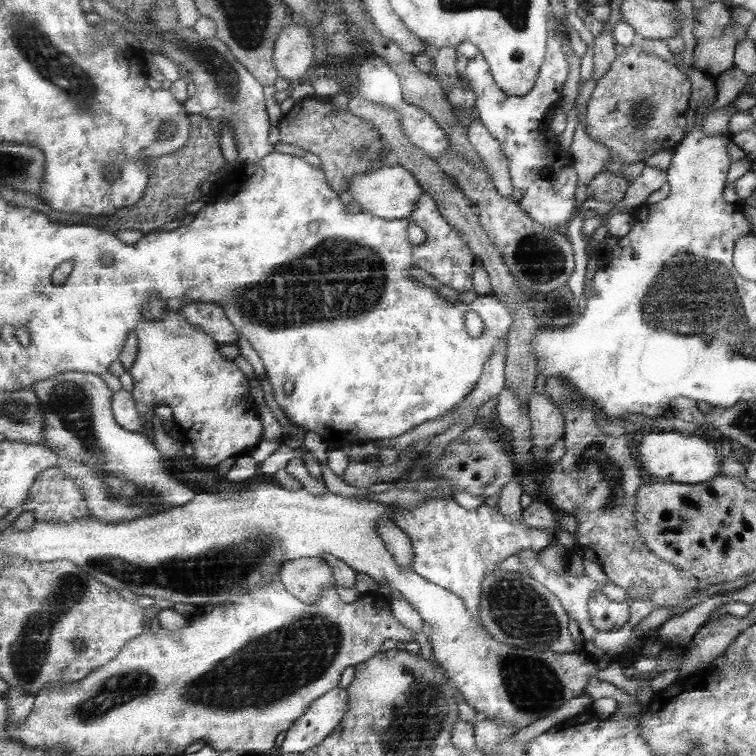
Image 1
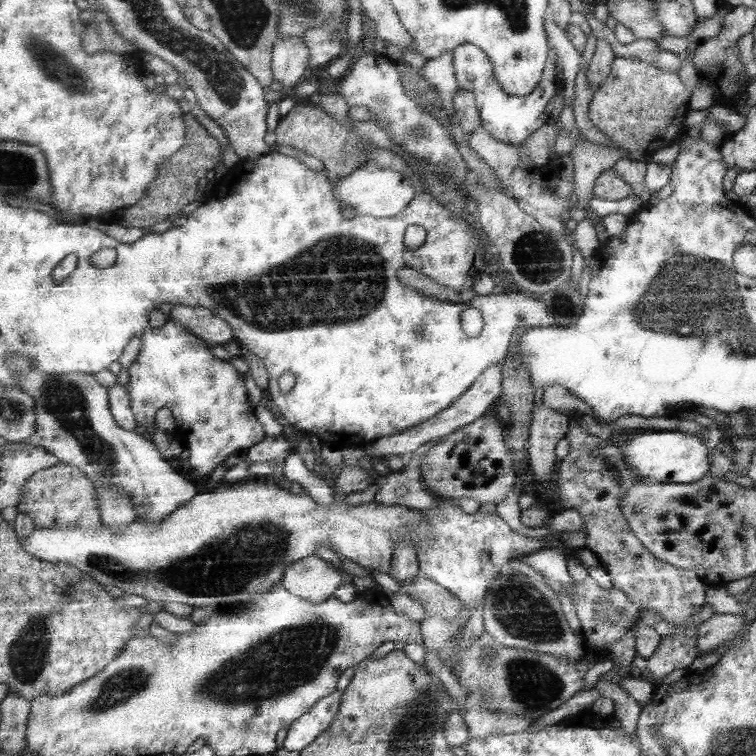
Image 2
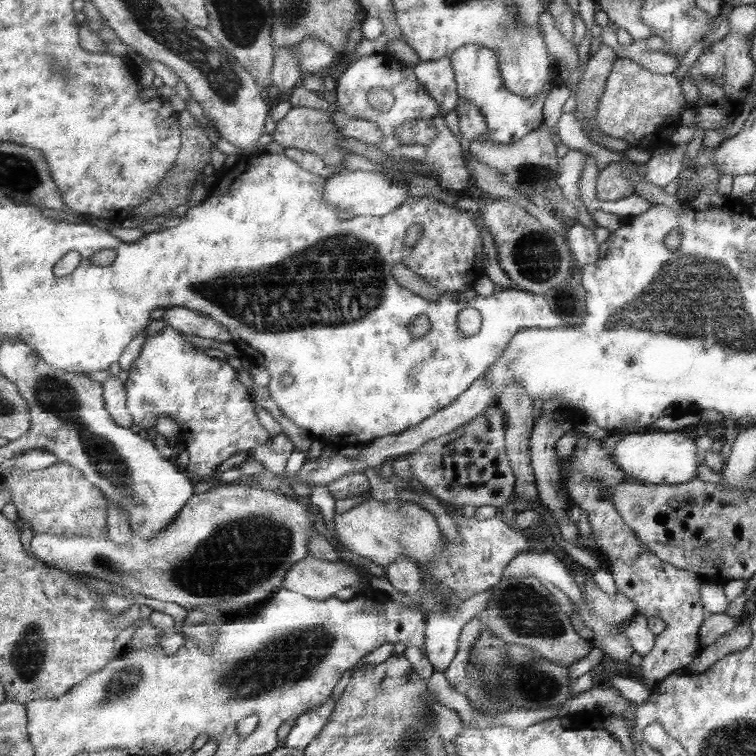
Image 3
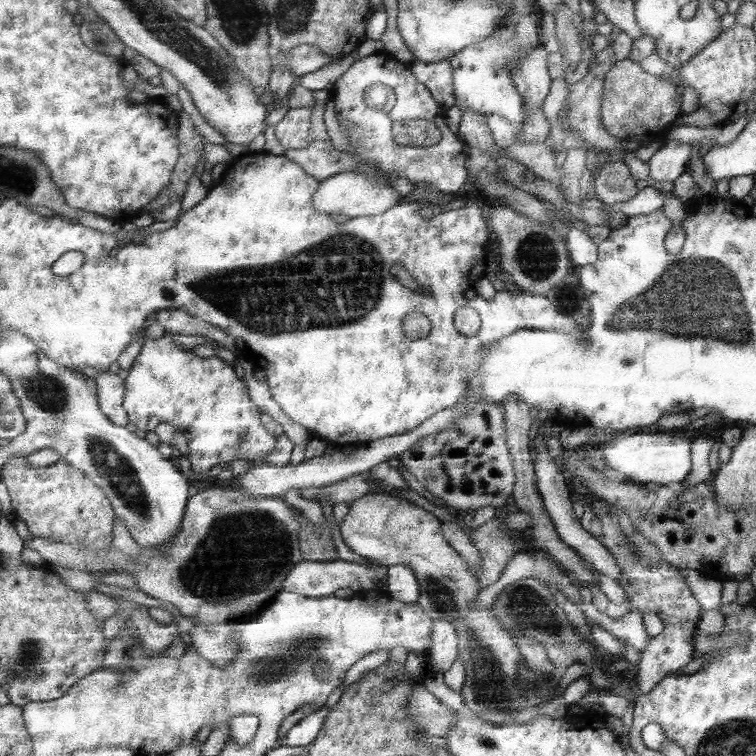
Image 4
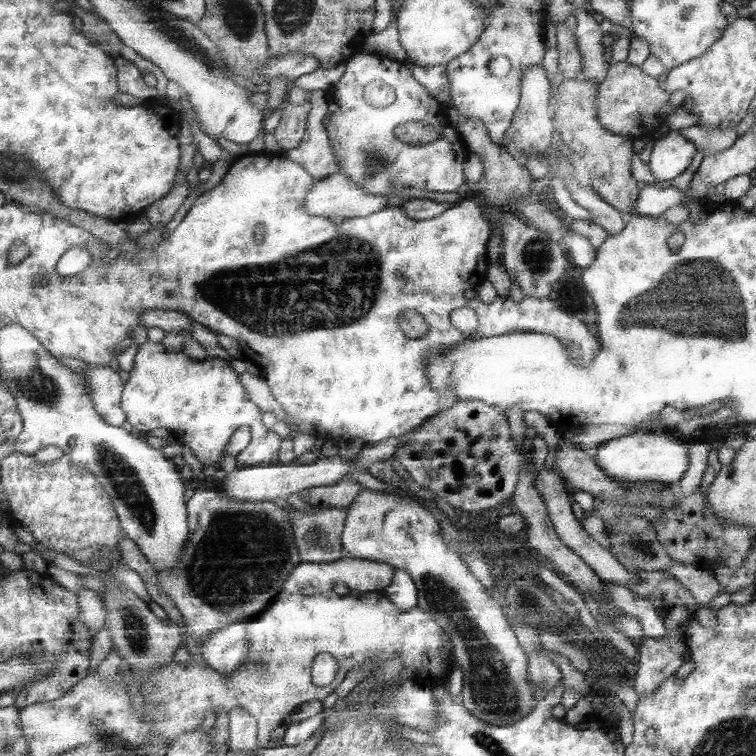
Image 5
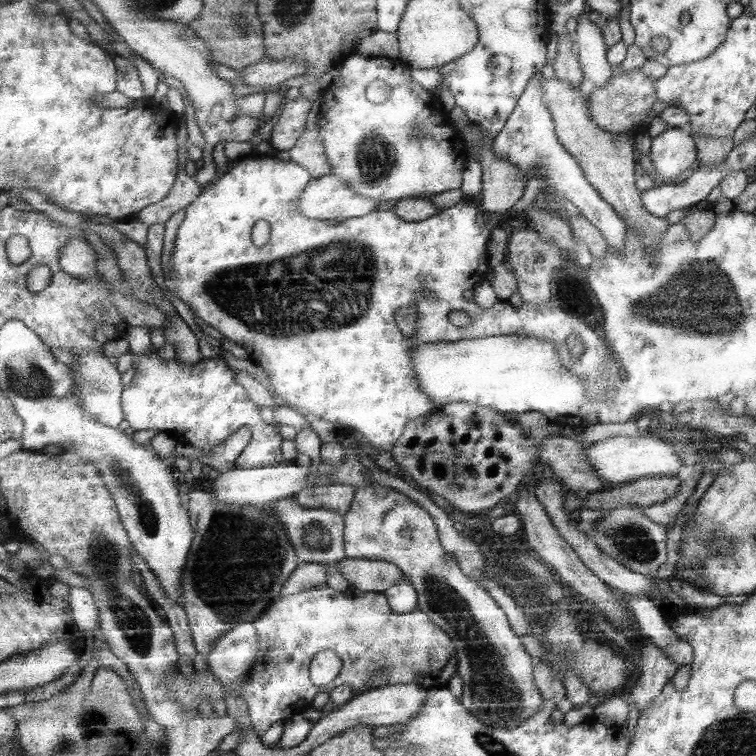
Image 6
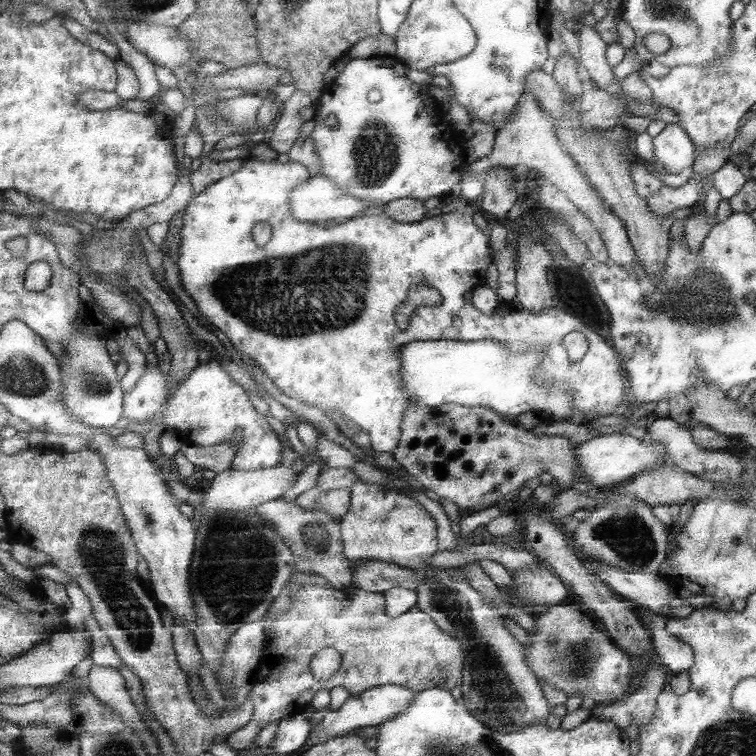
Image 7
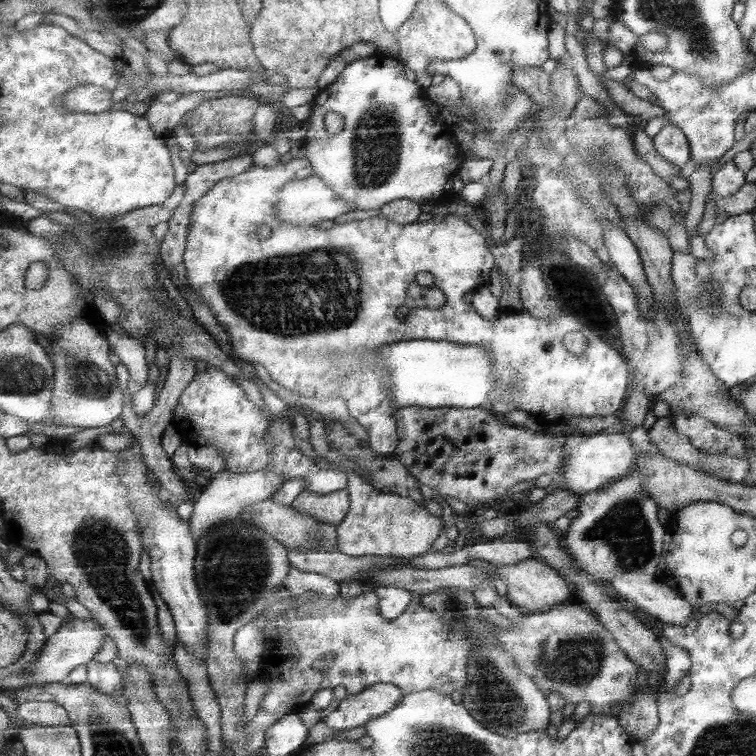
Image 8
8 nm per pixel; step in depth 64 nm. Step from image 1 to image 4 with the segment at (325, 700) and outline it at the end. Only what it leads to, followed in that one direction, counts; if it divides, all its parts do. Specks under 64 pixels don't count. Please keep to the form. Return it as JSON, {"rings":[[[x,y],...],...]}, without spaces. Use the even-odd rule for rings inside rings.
{"rings":[[[323,706],[317,712],[313,712],[311,716],[303,718],[299,724],[295,724],[289,730],[289,734],[283,738],[283,744],[293,746],[293,748],[295,746],[311,746],[321,736],[321,730],[325,728],[329,714],[331,714],[331,708]]]}

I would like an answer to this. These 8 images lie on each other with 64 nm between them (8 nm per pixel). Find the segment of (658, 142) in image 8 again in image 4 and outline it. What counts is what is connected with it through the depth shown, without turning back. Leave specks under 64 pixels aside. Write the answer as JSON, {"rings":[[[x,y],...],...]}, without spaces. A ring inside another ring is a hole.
{"rings":[[[667,140],[649,160],[653,182],[673,182],[677,180],[689,166],[693,154],[691,144],[683,144],[677,140]]]}

